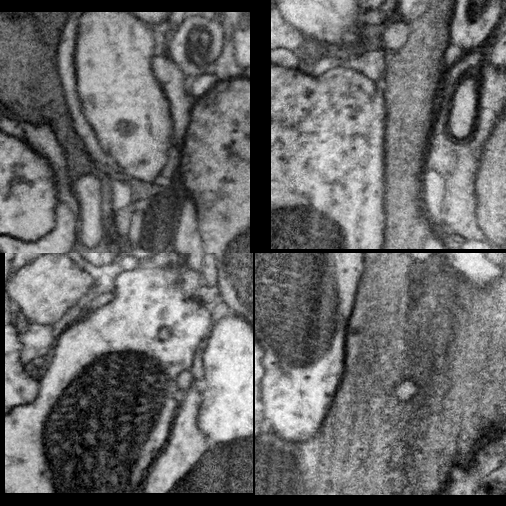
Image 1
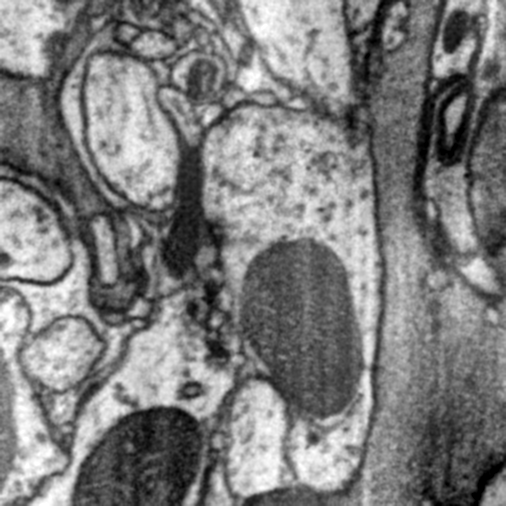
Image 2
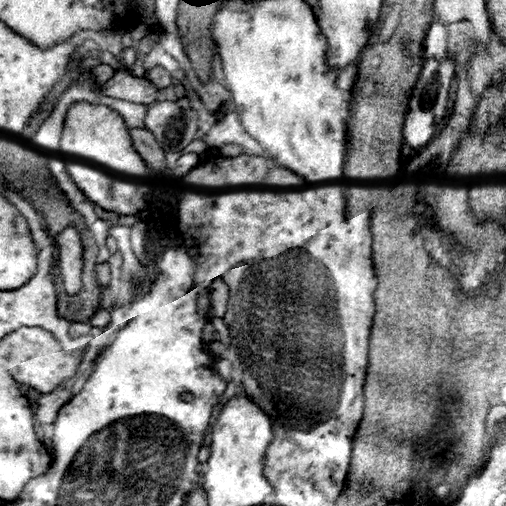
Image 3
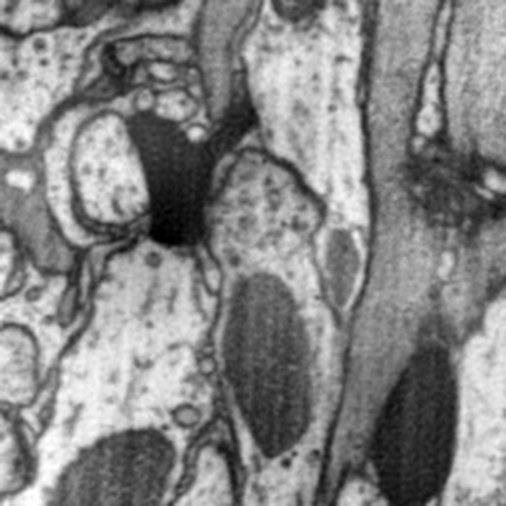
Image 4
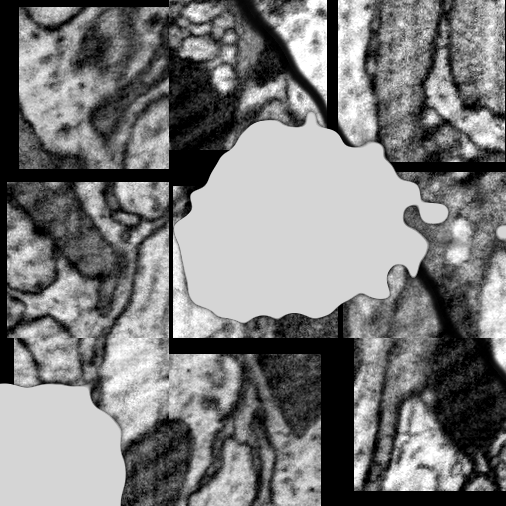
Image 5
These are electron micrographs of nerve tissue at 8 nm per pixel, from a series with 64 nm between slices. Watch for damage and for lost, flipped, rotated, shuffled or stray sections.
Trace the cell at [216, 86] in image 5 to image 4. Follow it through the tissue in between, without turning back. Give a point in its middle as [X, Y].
[195, 135]

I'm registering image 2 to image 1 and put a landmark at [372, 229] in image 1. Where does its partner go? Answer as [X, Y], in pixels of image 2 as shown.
[372, 261]

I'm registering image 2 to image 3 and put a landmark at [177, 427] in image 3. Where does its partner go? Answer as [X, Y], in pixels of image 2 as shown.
[192, 419]

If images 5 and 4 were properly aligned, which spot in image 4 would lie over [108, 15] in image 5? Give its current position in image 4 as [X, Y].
[60, 36]

